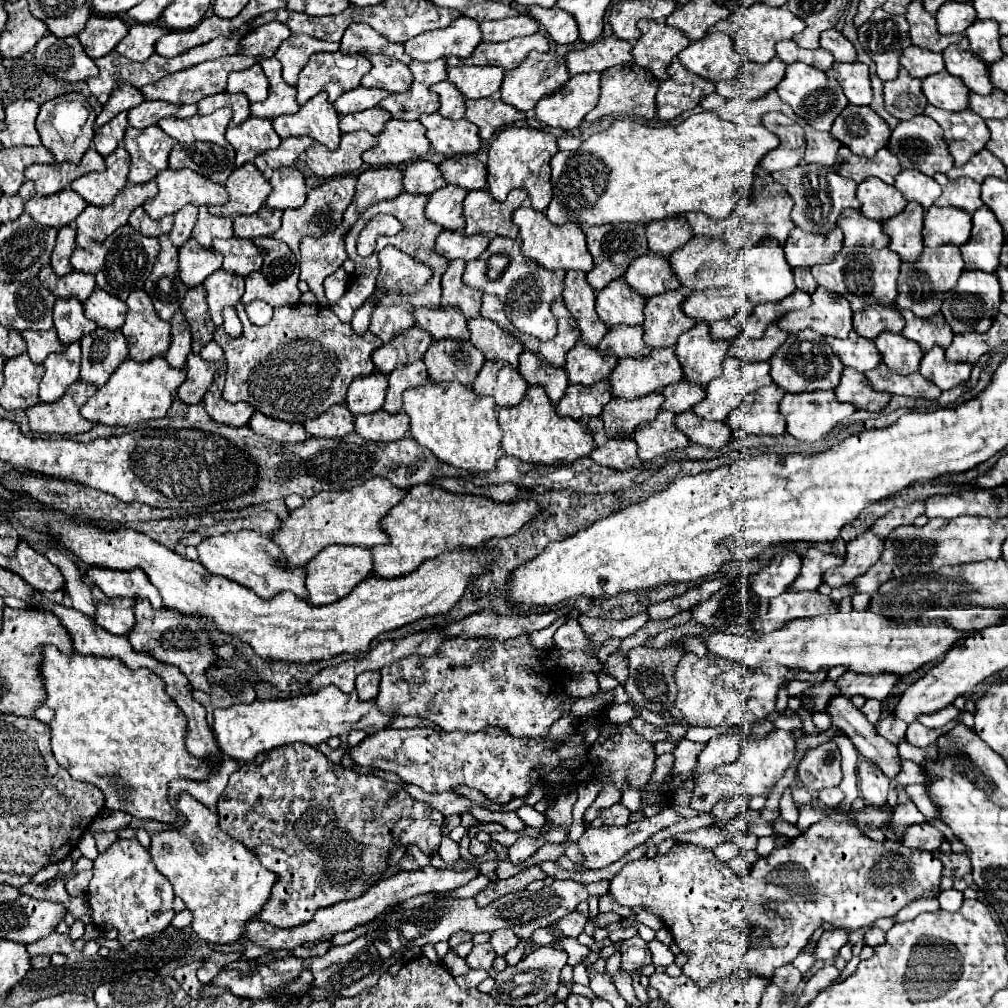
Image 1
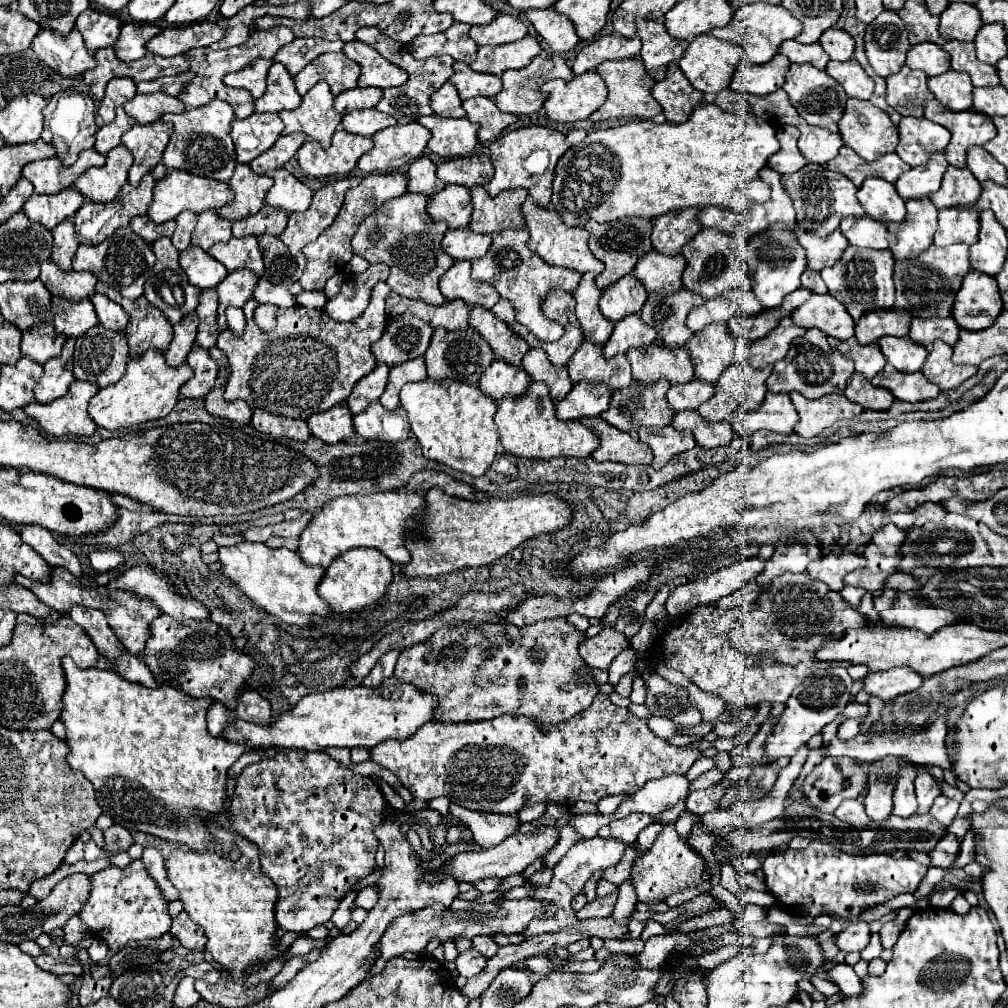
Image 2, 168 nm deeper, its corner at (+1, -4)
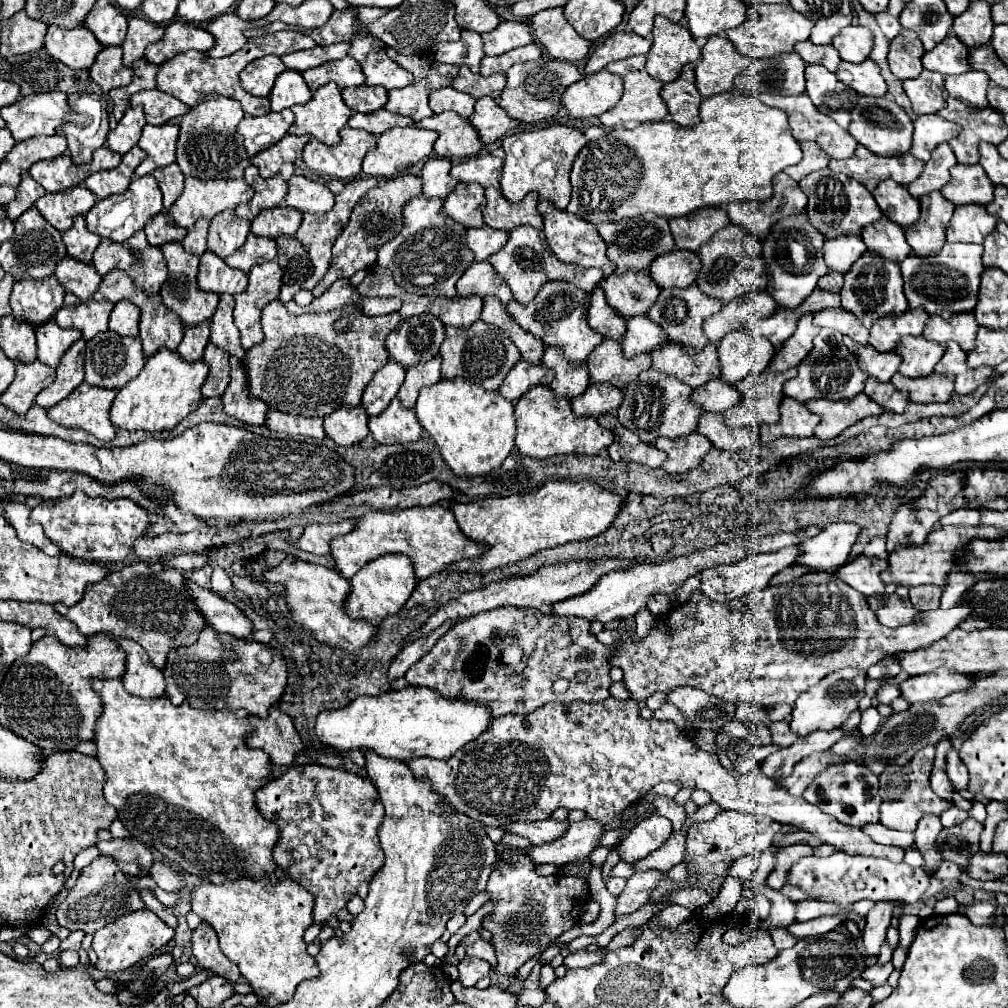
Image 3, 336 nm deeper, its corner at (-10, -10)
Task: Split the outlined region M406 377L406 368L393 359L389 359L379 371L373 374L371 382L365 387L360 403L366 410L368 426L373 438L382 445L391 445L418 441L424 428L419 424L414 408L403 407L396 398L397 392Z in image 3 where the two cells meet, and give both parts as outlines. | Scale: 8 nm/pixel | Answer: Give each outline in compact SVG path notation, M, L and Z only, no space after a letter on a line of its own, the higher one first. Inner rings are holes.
M389 359L373 374L371 382L364 389L360 403L366 410L367 416L381 415L393 398L396 398L405 377L406 368L393 359Z
M393 398L381 415L369 416L368 426L373 438L382 445L418 441L425 431L414 408L403 407L399 398Z

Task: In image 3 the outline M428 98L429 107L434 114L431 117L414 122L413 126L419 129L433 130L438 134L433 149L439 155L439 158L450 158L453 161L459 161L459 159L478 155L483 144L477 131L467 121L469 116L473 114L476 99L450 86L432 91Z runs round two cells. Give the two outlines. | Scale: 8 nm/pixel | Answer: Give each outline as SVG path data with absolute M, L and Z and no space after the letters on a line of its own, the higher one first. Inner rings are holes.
M450 86L432 91L428 98L429 107L434 114L455 111L466 120L473 114L476 103L476 99L471 95L457 91Z
M455 111L433 114L431 117L414 122L413 126L433 130L438 134L433 149L439 158L459 161L478 155L482 149L483 144L477 131Z

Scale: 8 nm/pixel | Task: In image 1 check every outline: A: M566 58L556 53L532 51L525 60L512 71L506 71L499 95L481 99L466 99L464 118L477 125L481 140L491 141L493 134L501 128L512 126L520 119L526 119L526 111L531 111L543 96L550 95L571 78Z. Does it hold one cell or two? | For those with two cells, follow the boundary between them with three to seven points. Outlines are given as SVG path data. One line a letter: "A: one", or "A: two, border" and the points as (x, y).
A: two, border (499, 95), (504, 102), (507, 102), (524, 114)

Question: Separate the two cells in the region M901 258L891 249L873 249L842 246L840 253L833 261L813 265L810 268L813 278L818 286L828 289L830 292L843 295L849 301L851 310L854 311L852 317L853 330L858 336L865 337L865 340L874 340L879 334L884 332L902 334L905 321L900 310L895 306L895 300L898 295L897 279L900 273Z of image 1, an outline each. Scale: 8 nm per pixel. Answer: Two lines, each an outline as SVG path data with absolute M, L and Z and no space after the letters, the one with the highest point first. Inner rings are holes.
M842 246L840 253L833 258L833 261L813 265L810 271L818 286L843 295L849 301L851 310L856 312L869 305L895 305L901 264L898 254L887 247L873 249Z
M869 305L852 317L853 330L865 340L874 340L884 332L902 334L905 321L900 310L891 305Z

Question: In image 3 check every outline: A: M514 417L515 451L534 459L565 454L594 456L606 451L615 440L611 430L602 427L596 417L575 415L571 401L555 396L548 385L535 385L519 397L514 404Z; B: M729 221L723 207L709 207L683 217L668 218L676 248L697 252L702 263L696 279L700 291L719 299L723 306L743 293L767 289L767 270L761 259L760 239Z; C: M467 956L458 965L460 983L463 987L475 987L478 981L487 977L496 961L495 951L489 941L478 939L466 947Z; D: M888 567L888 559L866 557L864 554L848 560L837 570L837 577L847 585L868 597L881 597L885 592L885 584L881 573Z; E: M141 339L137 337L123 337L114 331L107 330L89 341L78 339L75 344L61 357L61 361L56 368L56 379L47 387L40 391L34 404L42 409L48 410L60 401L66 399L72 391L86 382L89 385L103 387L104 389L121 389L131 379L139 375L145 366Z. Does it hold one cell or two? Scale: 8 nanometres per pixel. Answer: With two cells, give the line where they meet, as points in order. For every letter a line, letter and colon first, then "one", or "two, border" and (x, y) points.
A: one
B: two, border (729, 224), (723, 226), (697, 252)
C: two, border (467, 956), (482, 958), (491, 966)
D: one
E: two, border (86, 341), (83, 349), (84, 381)

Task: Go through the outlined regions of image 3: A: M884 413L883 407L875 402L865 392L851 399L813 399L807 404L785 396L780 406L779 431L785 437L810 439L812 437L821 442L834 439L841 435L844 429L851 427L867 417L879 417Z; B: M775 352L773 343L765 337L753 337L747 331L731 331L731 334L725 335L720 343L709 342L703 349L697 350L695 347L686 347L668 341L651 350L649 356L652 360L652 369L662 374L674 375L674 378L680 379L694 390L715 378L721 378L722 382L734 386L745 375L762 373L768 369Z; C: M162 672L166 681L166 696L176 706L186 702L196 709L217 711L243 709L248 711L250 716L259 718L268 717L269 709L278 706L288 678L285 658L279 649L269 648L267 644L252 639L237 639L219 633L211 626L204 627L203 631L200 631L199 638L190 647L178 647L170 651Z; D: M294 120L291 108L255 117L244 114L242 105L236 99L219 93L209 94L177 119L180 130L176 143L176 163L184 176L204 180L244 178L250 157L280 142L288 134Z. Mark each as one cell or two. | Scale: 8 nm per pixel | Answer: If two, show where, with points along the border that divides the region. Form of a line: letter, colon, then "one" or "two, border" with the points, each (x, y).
A: two, border (806, 404), (806, 408), (819, 417), (813, 430), (813, 436)
B: two, border (716, 344), (719, 361), (720, 377)
C: one
D: two, border (244, 114), (236, 126), (236, 130), (243, 137), (243, 146), (249, 158)

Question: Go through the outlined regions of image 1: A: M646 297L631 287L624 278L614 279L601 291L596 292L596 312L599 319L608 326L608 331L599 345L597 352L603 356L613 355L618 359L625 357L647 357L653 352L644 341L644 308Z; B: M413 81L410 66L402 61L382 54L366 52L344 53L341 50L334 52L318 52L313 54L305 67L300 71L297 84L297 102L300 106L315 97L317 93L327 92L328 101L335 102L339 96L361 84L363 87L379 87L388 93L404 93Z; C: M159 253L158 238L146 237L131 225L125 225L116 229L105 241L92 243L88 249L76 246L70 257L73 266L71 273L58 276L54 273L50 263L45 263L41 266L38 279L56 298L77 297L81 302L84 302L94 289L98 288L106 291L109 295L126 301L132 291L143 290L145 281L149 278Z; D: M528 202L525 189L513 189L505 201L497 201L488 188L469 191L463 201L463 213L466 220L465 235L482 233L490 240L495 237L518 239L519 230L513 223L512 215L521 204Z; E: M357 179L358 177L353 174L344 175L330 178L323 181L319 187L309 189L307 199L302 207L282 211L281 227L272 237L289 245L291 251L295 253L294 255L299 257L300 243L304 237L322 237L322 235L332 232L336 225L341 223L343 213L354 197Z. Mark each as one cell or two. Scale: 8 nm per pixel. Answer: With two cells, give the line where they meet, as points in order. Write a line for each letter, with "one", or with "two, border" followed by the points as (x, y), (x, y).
A: two, border (641, 325), (637, 323), (634, 325), (623, 323), (608, 328)
B: two, border (361, 54), (370, 63), (370, 68), (361, 77), (361, 83)
C: two, border (73, 270), (89, 272), (95, 280), (96, 287)
D: one
E: one

